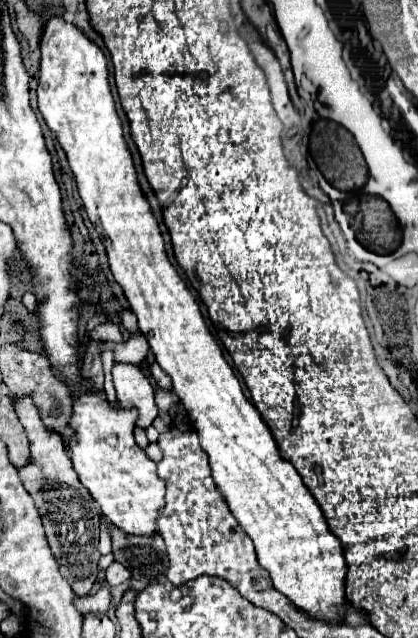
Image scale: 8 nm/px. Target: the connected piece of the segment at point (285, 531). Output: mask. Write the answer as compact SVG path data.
M53 16L45 24L39 46L41 46L41 70L37 84L39 112L43 114L47 126L51 128L51 132L55 132L61 148L67 154L83 206L107 248L111 272L117 284L123 288L131 310L139 318L139 330L145 334L157 364L173 380L173 392L179 396L181 404L185 406L189 420L199 434L201 448L209 454L211 476L221 496L225 498L231 514L243 528L243 532L253 540L257 560L269 572L275 588L281 594L285 594L297 608L305 610L309 616L325 622L341 622L343 604L345 604L345 572L347 572L343 546L329 532L329 526L321 514L319 504L315 502L307 486L301 482L293 464L279 454L279 446L271 430L265 426L261 414L243 396L241 384L233 368L223 358L223 352L217 346L215 338L211 336L193 294L189 292L187 284L183 282L183 278L177 274L177 270L171 266L167 258L157 220L151 214L149 202L143 198L131 154L123 140L121 120L117 116L115 102L107 82L109 70L103 50L93 40L89 40L83 34L83 30L79 30L75 24L65 22L63 16Z

